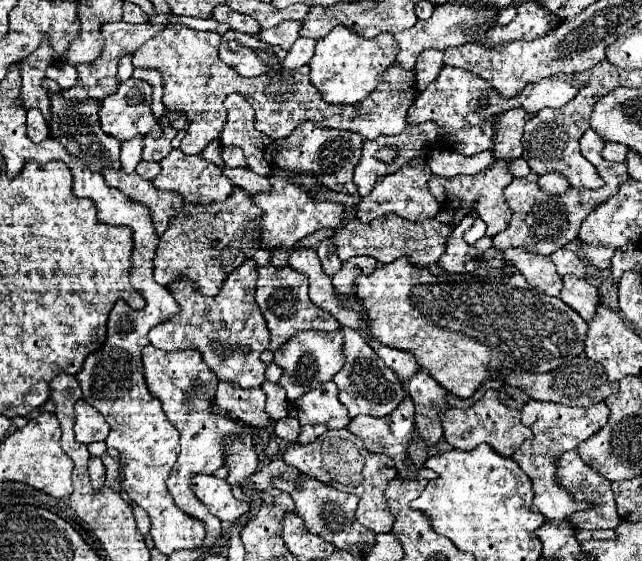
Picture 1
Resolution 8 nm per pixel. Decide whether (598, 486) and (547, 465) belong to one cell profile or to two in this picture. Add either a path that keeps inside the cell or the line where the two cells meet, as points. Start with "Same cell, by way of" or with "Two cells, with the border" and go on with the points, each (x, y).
Two cells, with the border (571, 518), (575, 513), (594, 508), (593, 502), (579, 501), (557, 481), (558, 458), (561, 458), (561, 455), (564, 455), (567, 451), (577, 450)

